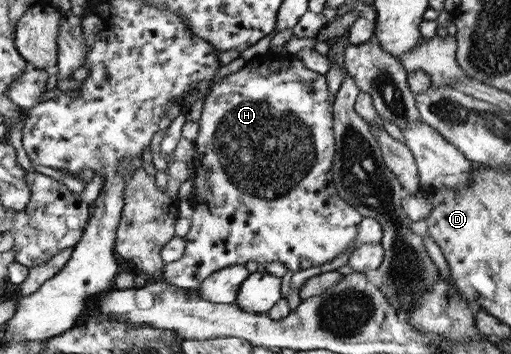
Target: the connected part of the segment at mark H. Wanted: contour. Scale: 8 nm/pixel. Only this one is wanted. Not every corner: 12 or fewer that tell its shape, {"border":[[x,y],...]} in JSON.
{"border":[[265,54],[219,79],[195,214],[163,281],[297,272],[354,249],[327,75]]}

